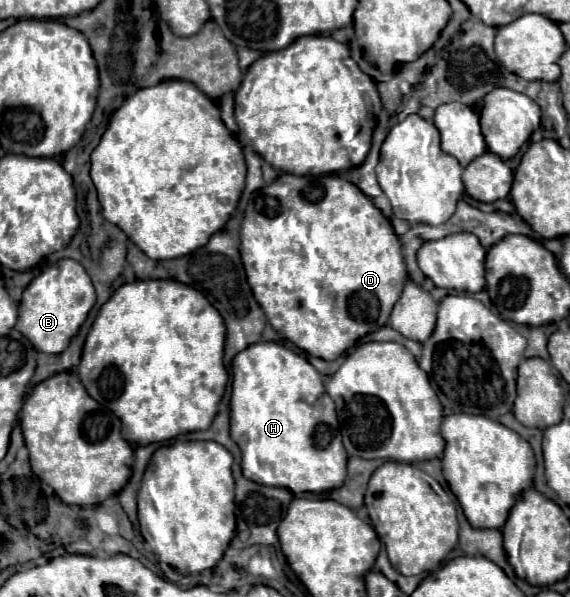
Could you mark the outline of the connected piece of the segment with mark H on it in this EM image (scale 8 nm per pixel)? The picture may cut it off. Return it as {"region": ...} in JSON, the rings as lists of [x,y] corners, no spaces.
{"region":[[[257,342],[233,358],[231,438],[243,454],[243,476],[265,486],[289,488],[293,494],[339,488],[347,476],[347,452],[341,444],[335,404],[323,388],[321,374],[297,352],[277,342]]]}

